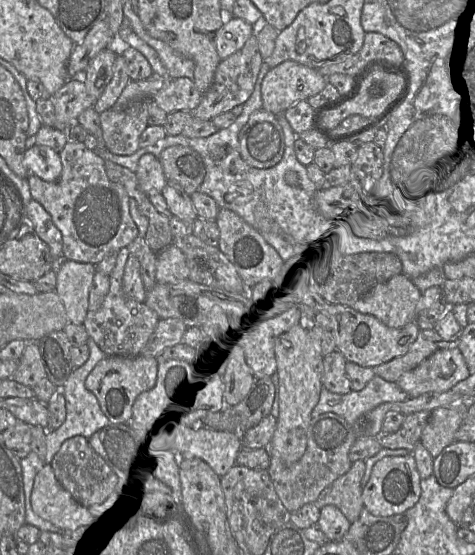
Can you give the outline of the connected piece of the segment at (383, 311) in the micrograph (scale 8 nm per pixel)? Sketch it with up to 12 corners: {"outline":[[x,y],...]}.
{"outline":[[403,273],[352,309],[390,328],[416,319],[420,290]]}

